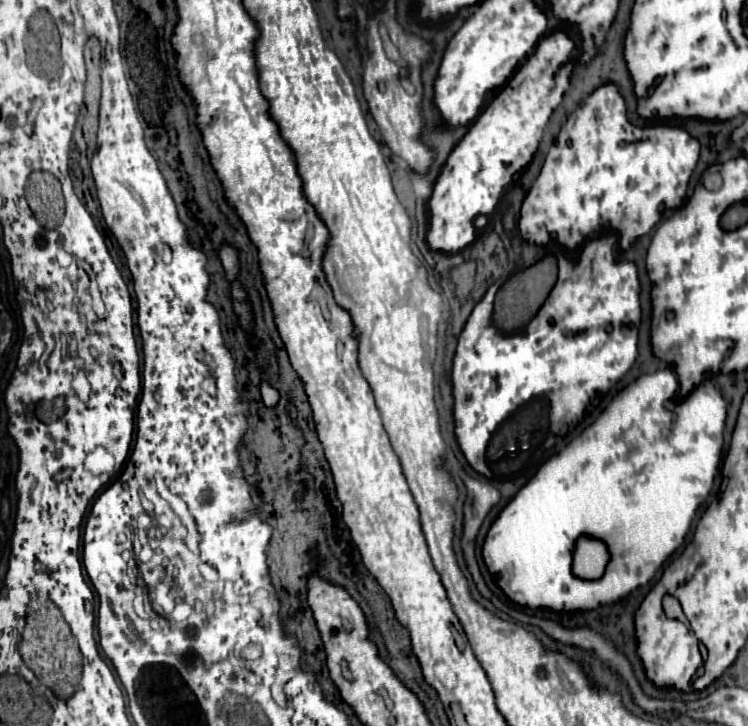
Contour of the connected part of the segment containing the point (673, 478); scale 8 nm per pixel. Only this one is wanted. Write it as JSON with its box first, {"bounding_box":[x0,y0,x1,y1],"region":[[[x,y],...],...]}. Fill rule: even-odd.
{"bounding_box":[483,368,727,612],"region":[[[663,368],[657,370],[653,374],[643,374],[639,376],[631,386],[627,386],[623,392],[619,392],[609,406],[601,412],[601,416],[589,426],[585,428],[575,440],[571,440],[563,452],[559,452],[557,456],[553,456],[551,460],[547,460],[537,474],[515,494],[515,498],[503,508],[503,512],[499,514],[499,518],[493,522],[493,526],[487,532],[485,544],[483,544],[483,560],[487,564],[487,570],[491,572],[491,576],[497,580],[497,584],[501,586],[501,590],[515,600],[521,606],[529,606],[529,608],[551,608],[557,612],[565,612],[565,610],[593,610],[601,604],[611,604],[623,596],[627,596],[631,590],[645,586],[653,574],[659,570],[659,566],[683,544],[685,534],[691,526],[691,520],[695,516],[695,512],[699,510],[701,502],[707,498],[707,494],[713,488],[715,476],[719,472],[721,466],[721,450],[723,450],[723,430],[725,430],[725,418],[727,418],[727,402],[721,394],[721,390],[717,388],[717,382],[709,376],[707,380],[703,380],[701,386],[695,388],[695,406],[691,404],[691,400],[679,400],[679,406],[675,404],[675,396],[679,390],[679,380],[673,368]],[[579,536],[589,536],[589,538],[597,538],[607,546],[609,552],[609,562],[605,568],[605,574],[599,580],[581,580],[577,576],[571,574],[571,560],[573,560],[573,548]]]}

